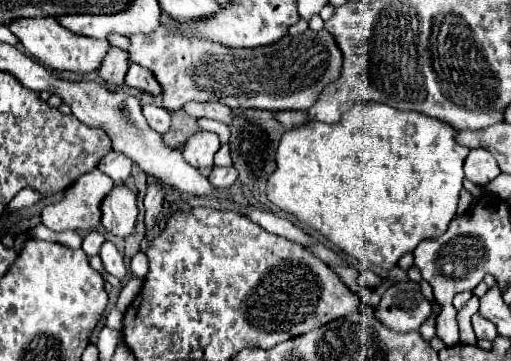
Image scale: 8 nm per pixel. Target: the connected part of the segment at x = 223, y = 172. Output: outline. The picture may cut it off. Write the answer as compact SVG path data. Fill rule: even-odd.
M214 167L212 173L208 175L210 185L214 185L216 189L228 189L236 179L238 171L234 167Z

